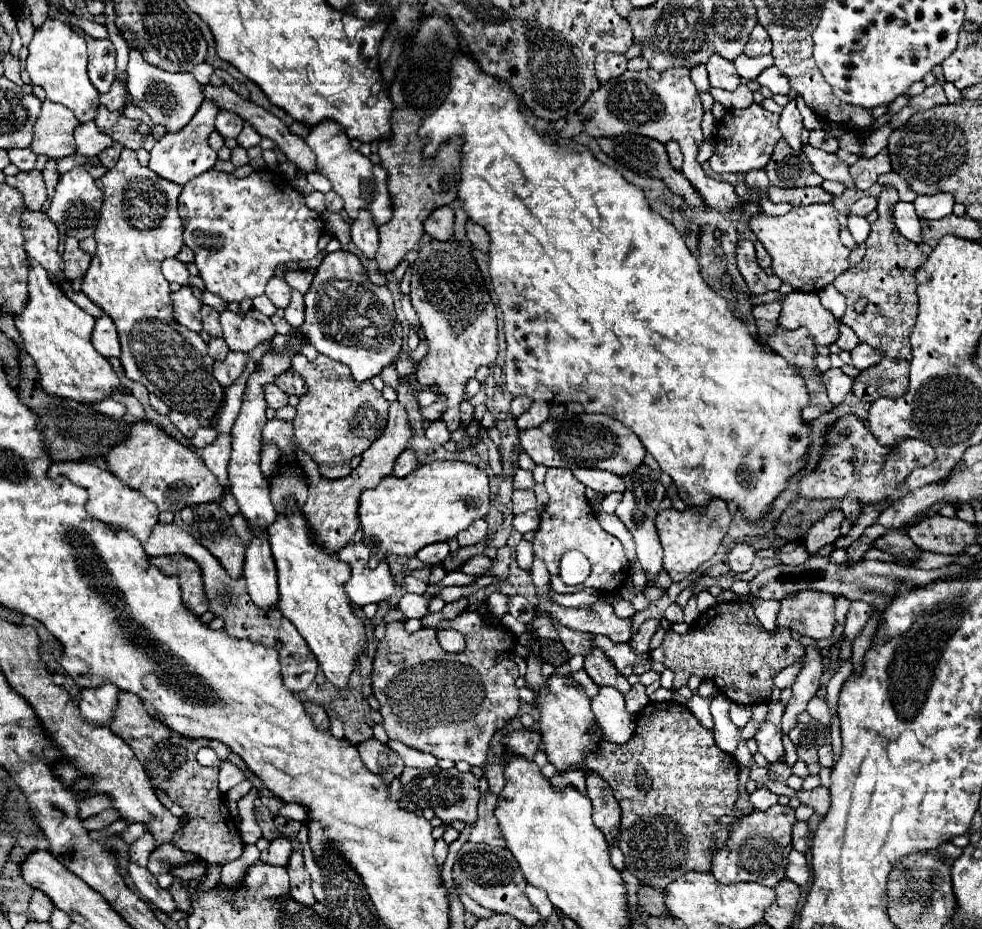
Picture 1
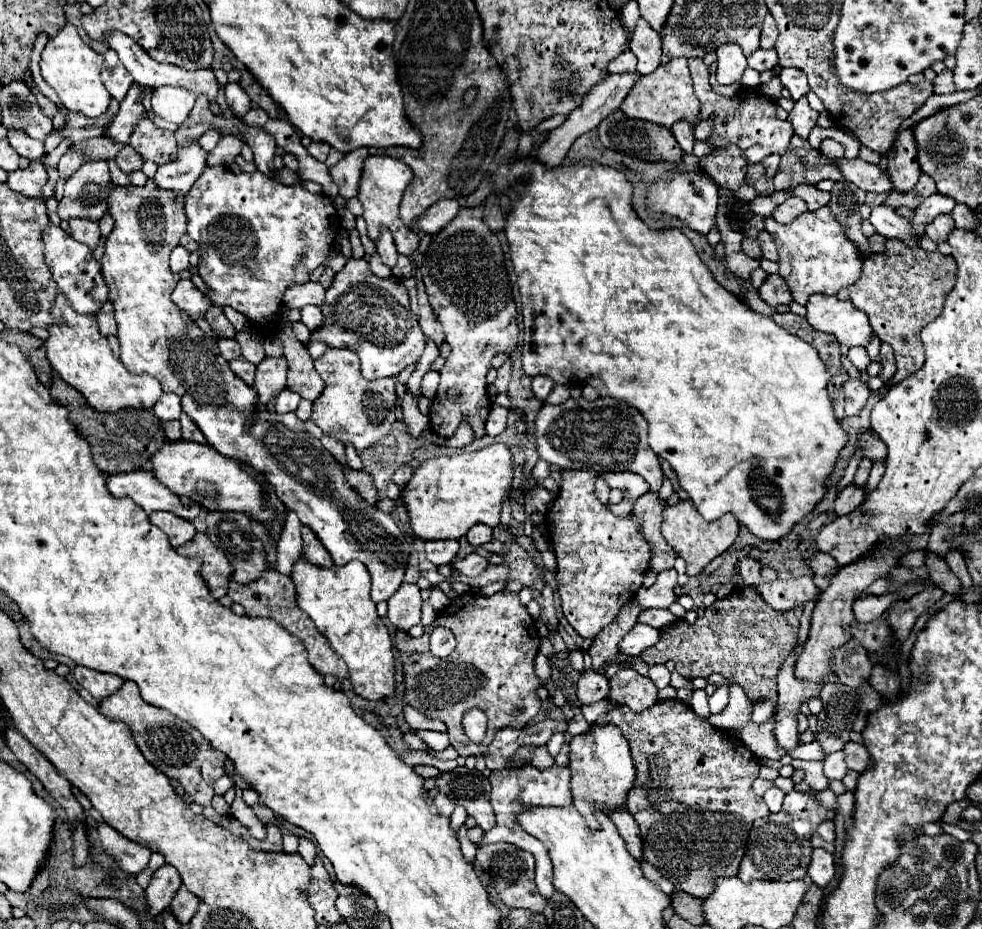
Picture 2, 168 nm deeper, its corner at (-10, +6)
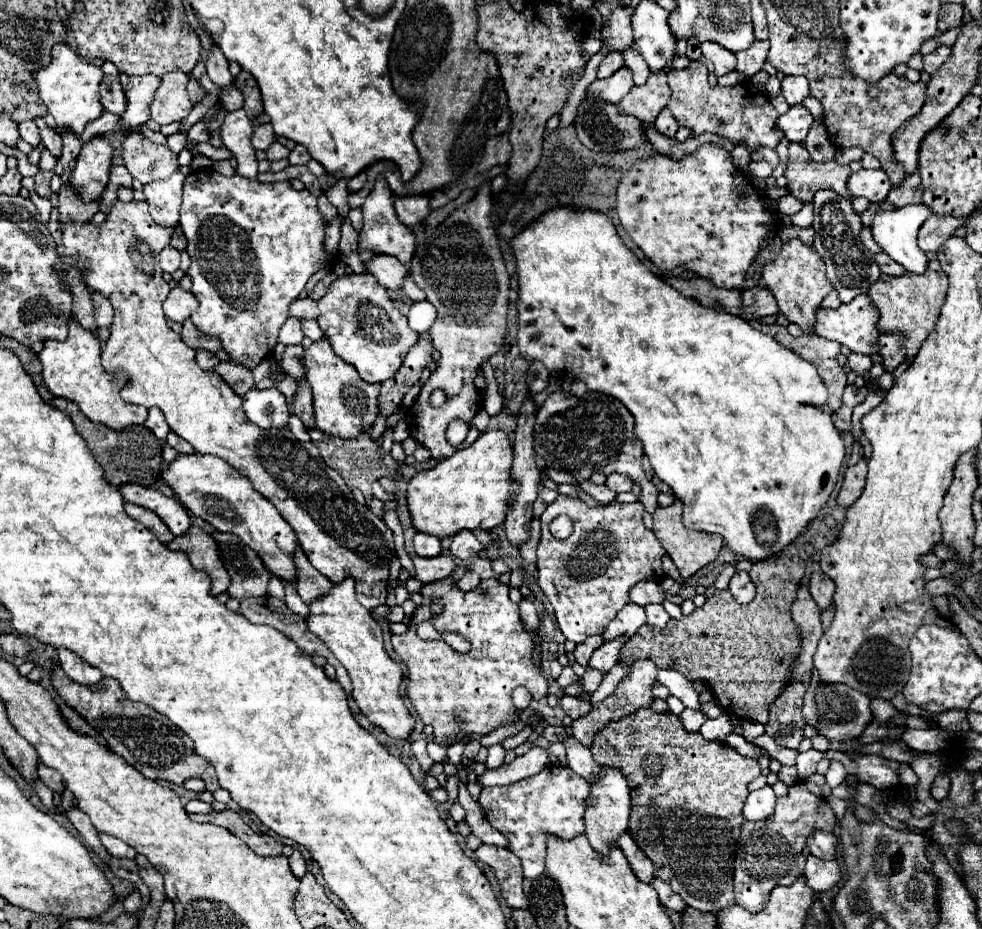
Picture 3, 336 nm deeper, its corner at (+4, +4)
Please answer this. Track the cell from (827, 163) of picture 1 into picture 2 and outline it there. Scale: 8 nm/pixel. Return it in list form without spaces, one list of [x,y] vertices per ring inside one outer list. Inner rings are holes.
[[[838,158],[836,164],[848,182],[854,182],[858,188],[866,192],[890,192],[892,190],[888,174],[880,170],[876,164],[868,164],[860,158],[854,158],[854,160]]]

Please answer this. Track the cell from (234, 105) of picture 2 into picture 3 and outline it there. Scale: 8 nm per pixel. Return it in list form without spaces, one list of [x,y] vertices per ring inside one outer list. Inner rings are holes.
[[[212,44],[212,48],[210,48],[208,60],[206,60],[206,72],[208,72],[210,80],[216,82],[218,86],[228,86],[234,80],[232,74],[228,72],[228,60],[224,58],[222,50],[216,44]]]

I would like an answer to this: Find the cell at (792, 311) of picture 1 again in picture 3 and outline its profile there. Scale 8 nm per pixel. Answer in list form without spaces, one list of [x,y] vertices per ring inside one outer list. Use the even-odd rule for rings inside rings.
[[[862,294],[862,296],[856,296],[850,304],[840,304],[836,310],[822,308],[818,312],[816,334],[826,340],[848,346],[852,352],[858,352],[858,354],[878,354],[878,338],[880,338],[880,332],[876,328],[878,318],[880,318],[880,314],[874,308],[874,304],[870,302],[870,298],[866,294]]]

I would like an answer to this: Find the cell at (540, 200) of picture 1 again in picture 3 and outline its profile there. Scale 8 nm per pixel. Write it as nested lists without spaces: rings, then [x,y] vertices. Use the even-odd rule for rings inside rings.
[[[568,208],[548,210],[542,220],[530,224],[524,232],[520,232],[512,240],[516,268],[518,268],[518,348],[530,360],[540,360],[546,364],[550,372],[558,374],[576,374],[576,378],[584,380],[588,390],[604,392],[618,398],[636,418],[634,434],[644,446],[644,454],[650,458],[650,464],[656,476],[666,482],[674,496],[682,500],[684,514],[682,522],[690,530],[714,532],[724,538],[724,544],[730,552],[744,556],[752,562],[760,562],[766,558],[776,558],[788,544],[796,542],[798,536],[806,532],[806,526],[820,514],[826,506],[844,460],[844,440],[836,426],[832,424],[832,410],[828,406],[828,390],[822,378],[816,372],[816,366],[800,360],[800,356],[792,354],[792,350],[776,344],[772,336],[754,330],[746,320],[726,314],[720,308],[704,308],[696,300],[682,296],[672,286],[668,286],[662,278],[652,274],[620,240],[610,218],[600,216],[600,212],[568,212]]]

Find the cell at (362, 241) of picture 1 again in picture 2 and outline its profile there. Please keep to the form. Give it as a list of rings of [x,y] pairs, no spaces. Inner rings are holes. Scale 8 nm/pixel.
[[[380,230],[380,236],[378,236],[378,240],[374,242],[376,244],[376,252],[380,254],[380,258],[382,258],[382,262],[386,264],[386,266],[394,266],[396,264],[396,246],[394,246],[394,240],[390,238],[390,230]]]

